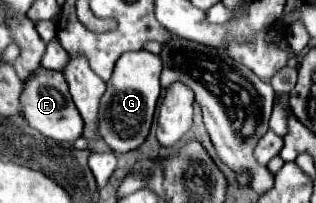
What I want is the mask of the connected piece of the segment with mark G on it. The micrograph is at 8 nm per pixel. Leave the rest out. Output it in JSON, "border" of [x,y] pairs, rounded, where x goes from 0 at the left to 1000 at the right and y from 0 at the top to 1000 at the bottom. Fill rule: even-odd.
{"border":[[[411,251],[367,300],[354,379],[335,399],[335,448],[316,478],[316,557],[304,616],[323,695],[354,744],[367,754],[424,744],[468,675],[487,576],[487,527],[513,438],[506,350],[513,350],[506,281],[475,251]]]}

